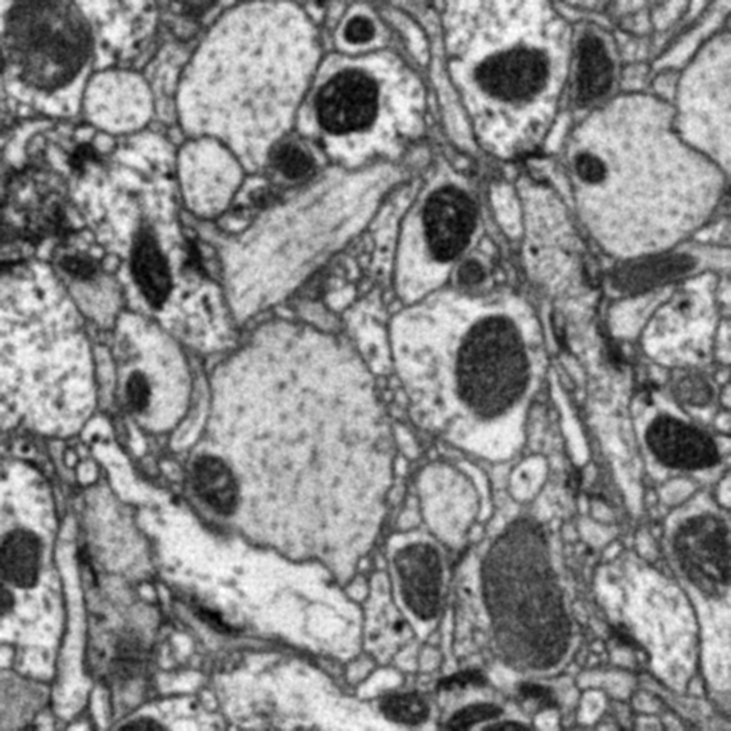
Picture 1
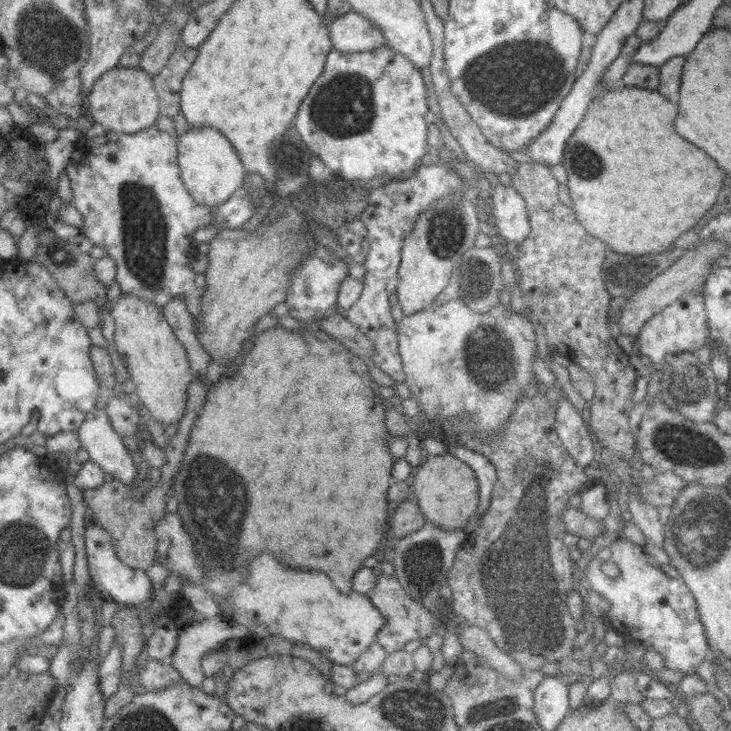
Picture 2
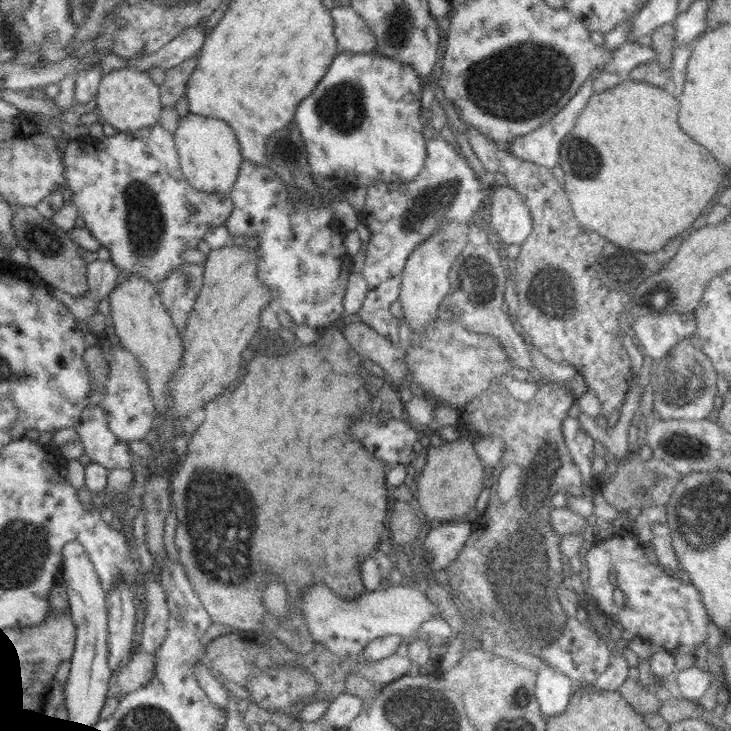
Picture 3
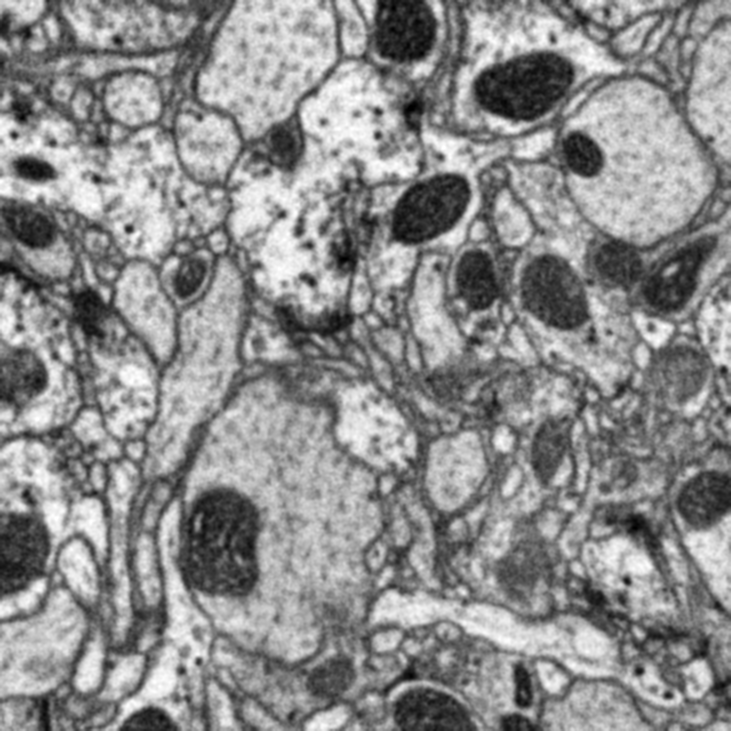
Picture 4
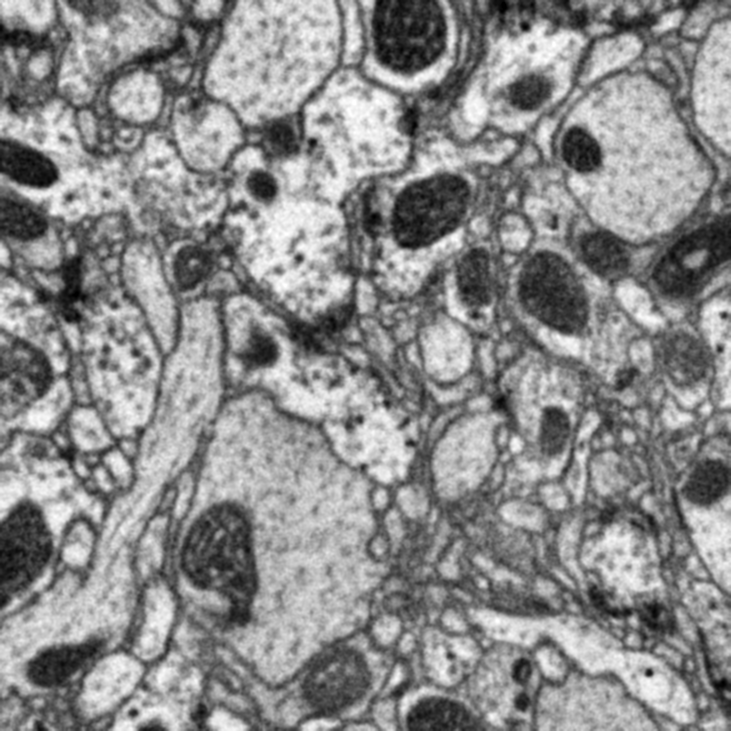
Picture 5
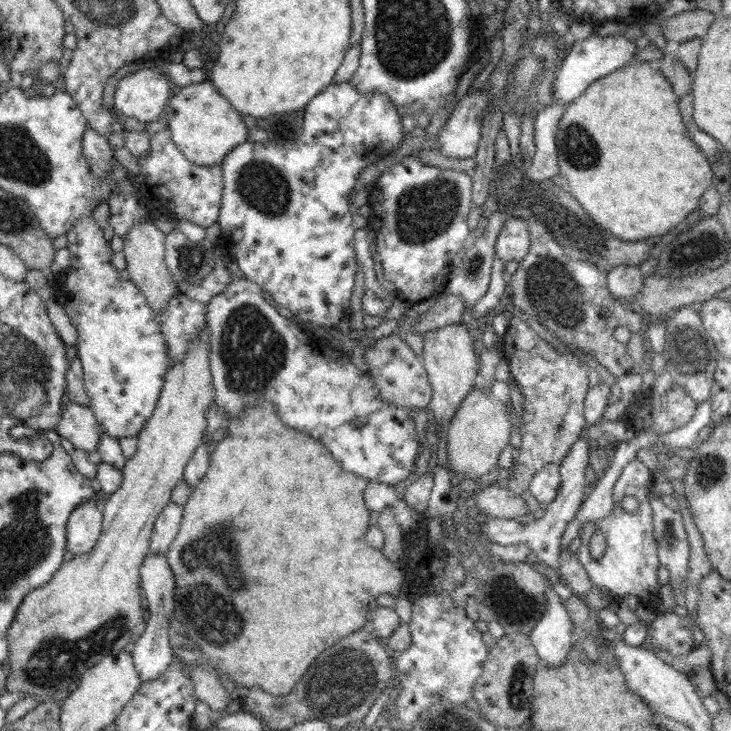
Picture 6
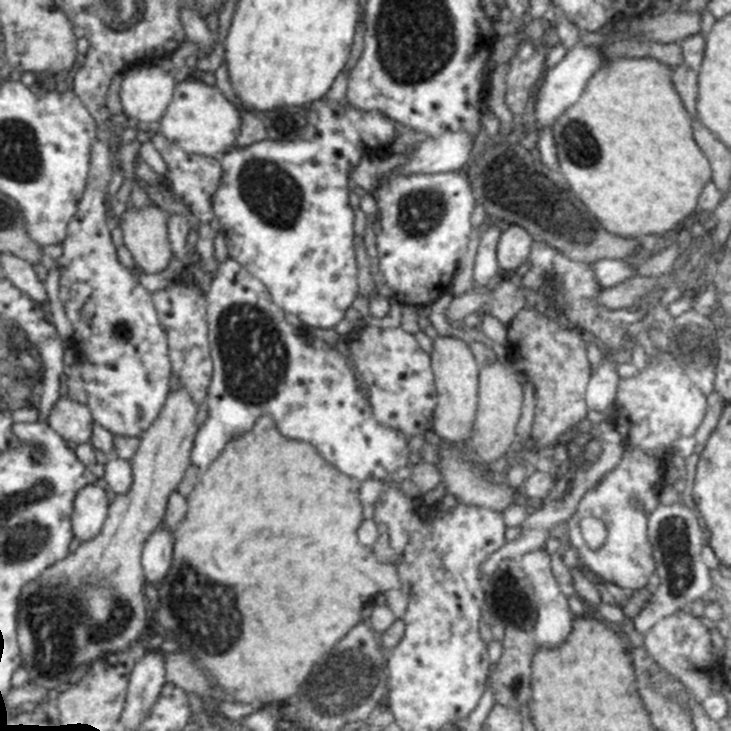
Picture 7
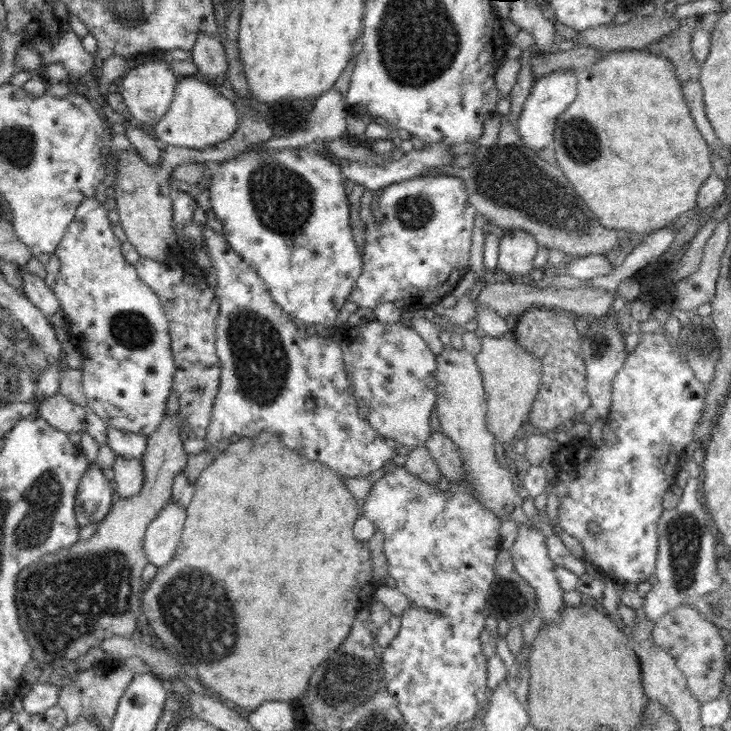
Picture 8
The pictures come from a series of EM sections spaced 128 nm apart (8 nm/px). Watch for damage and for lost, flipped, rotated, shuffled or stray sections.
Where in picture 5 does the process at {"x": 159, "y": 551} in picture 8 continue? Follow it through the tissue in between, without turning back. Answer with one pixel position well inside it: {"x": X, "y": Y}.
{"x": 161, "y": 606}

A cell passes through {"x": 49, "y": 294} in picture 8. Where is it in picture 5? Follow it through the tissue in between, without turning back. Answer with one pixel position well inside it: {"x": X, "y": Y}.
{"x": 1, "y": 254}

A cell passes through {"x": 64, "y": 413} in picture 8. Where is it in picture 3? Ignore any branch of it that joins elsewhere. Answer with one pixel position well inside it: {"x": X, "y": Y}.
{"x": 97, "y": 442}

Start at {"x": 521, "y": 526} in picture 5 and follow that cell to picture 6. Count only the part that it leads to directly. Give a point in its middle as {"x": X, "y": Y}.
{"x": 498, "y": 502}

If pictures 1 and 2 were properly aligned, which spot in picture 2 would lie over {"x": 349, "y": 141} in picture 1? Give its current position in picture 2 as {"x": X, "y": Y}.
{"x": 349, "y": 141}

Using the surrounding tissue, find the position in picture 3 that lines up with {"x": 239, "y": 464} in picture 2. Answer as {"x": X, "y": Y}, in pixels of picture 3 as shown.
{"x": 239, "y": 464}

